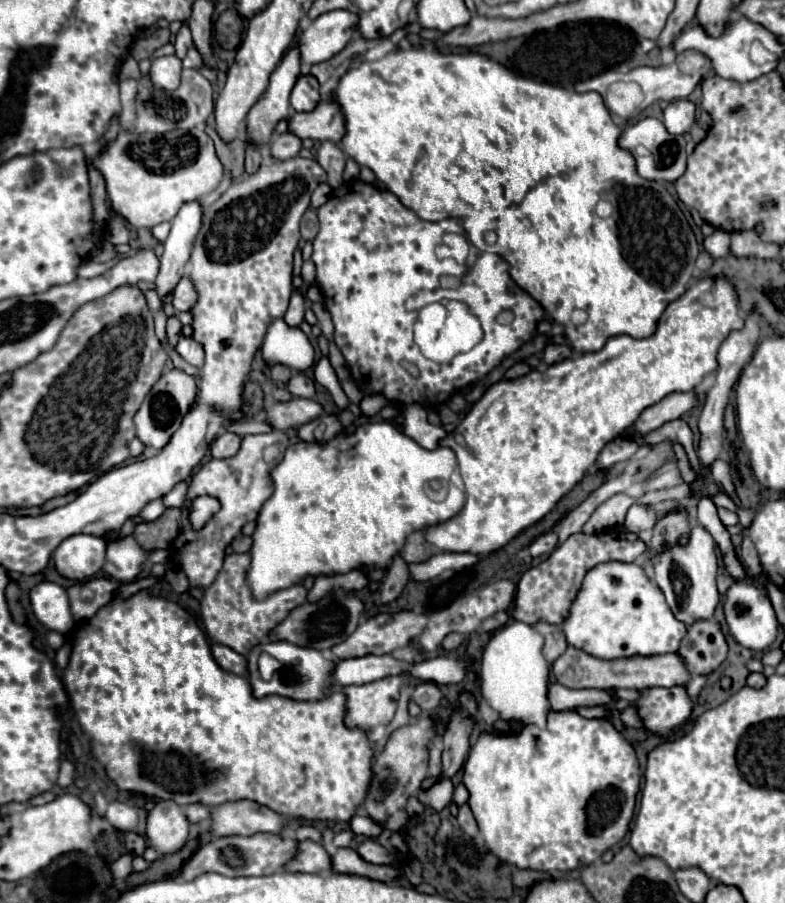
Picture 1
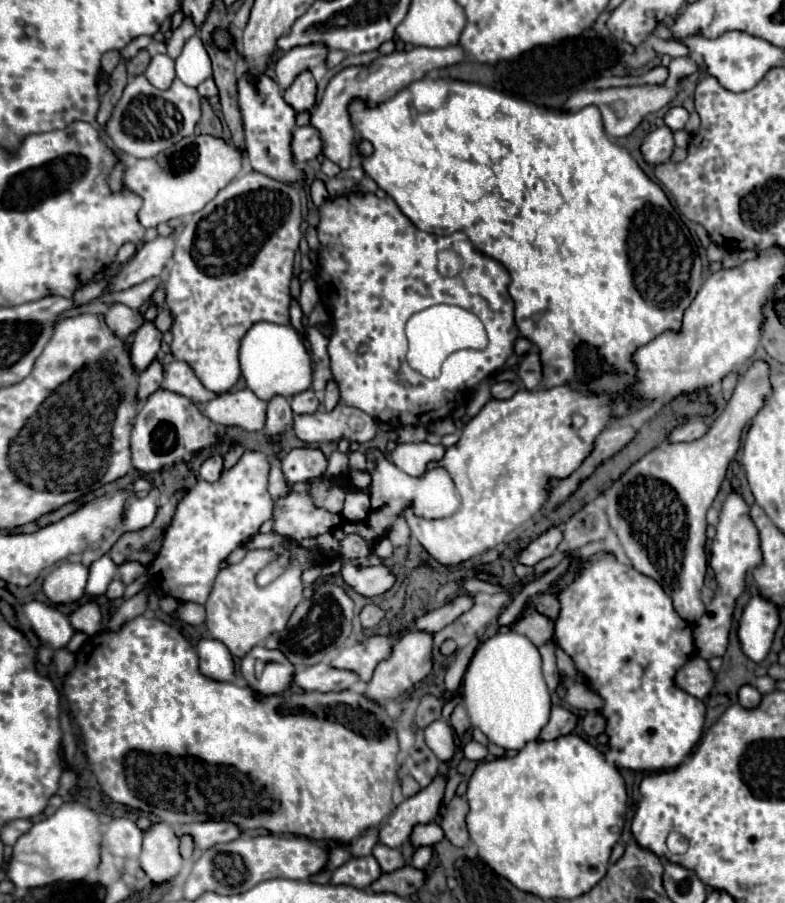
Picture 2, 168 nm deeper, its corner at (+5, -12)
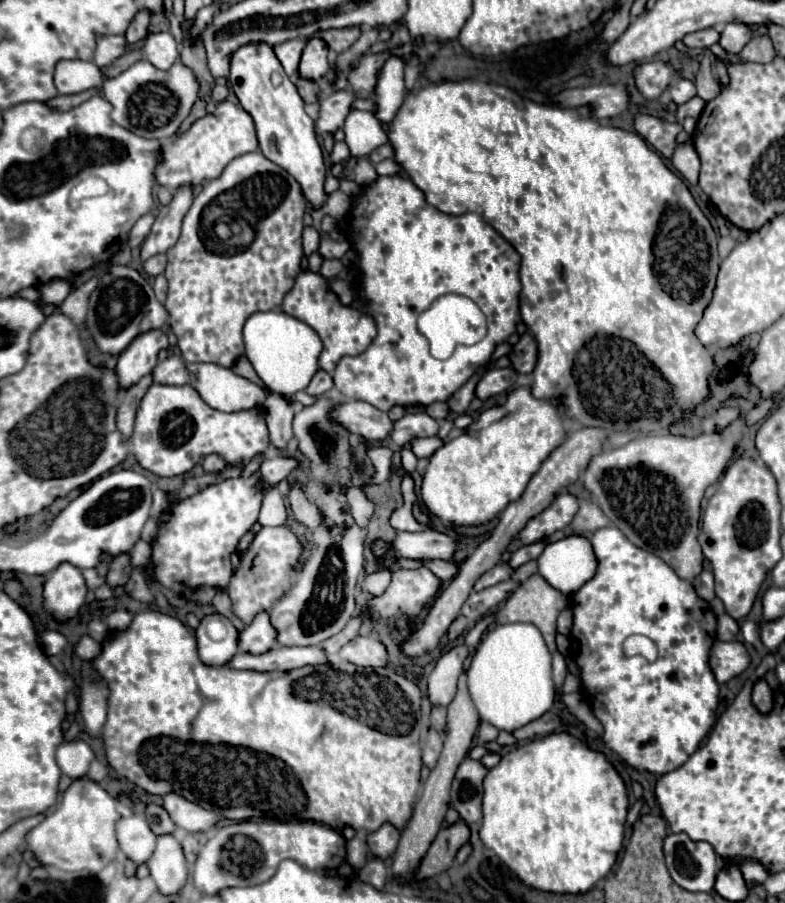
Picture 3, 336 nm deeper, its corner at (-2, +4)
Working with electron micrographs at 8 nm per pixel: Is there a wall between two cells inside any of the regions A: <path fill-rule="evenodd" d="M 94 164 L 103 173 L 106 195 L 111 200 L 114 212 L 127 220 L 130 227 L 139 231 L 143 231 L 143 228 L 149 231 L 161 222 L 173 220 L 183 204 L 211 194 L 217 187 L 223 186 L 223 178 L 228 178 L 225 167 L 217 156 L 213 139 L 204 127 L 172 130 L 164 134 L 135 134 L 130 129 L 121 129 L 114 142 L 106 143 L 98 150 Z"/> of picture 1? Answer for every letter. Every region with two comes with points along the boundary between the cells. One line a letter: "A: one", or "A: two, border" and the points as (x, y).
A: one

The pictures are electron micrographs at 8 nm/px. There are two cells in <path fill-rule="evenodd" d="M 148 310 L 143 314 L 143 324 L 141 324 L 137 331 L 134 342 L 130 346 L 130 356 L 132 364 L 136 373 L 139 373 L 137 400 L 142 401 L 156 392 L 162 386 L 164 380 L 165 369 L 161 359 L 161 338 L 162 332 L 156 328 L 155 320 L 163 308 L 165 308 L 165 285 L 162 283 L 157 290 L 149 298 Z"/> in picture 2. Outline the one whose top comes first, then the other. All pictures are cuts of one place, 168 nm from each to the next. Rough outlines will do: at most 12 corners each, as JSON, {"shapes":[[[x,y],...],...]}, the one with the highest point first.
{"shapes":[[[162,283],[149,298],[130,346],[136,373],[161,356],[155,320],[165,308]],[[161,356],[139,373],[137,400],[162,386],[165,369]]]}

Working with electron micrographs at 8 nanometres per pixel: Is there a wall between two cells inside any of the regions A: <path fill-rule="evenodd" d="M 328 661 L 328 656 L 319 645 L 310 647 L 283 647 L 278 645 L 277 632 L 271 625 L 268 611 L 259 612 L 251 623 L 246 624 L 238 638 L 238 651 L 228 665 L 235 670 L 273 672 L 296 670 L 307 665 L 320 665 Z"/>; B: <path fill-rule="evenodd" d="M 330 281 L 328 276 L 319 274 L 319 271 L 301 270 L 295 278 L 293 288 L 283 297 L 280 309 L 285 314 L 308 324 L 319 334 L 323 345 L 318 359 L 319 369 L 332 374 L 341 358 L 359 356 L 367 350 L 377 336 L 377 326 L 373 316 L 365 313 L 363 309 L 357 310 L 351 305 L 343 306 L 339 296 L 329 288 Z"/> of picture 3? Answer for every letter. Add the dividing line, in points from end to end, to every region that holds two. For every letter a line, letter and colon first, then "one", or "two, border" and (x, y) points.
A: two, border (277, 645), (271, 646), (261, 653), (238, 651)
B: one

